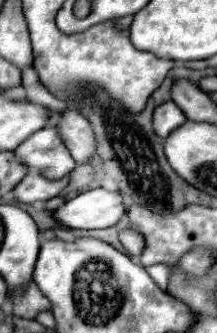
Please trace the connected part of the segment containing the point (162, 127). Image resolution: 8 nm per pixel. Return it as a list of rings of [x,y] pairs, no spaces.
[[[166,101],[154,109],[152,127],[158,137],[166,137],[170,131],[180,127],[184,121],[186,121],[186,117],[180,111],[180,107],[174,101]]]

